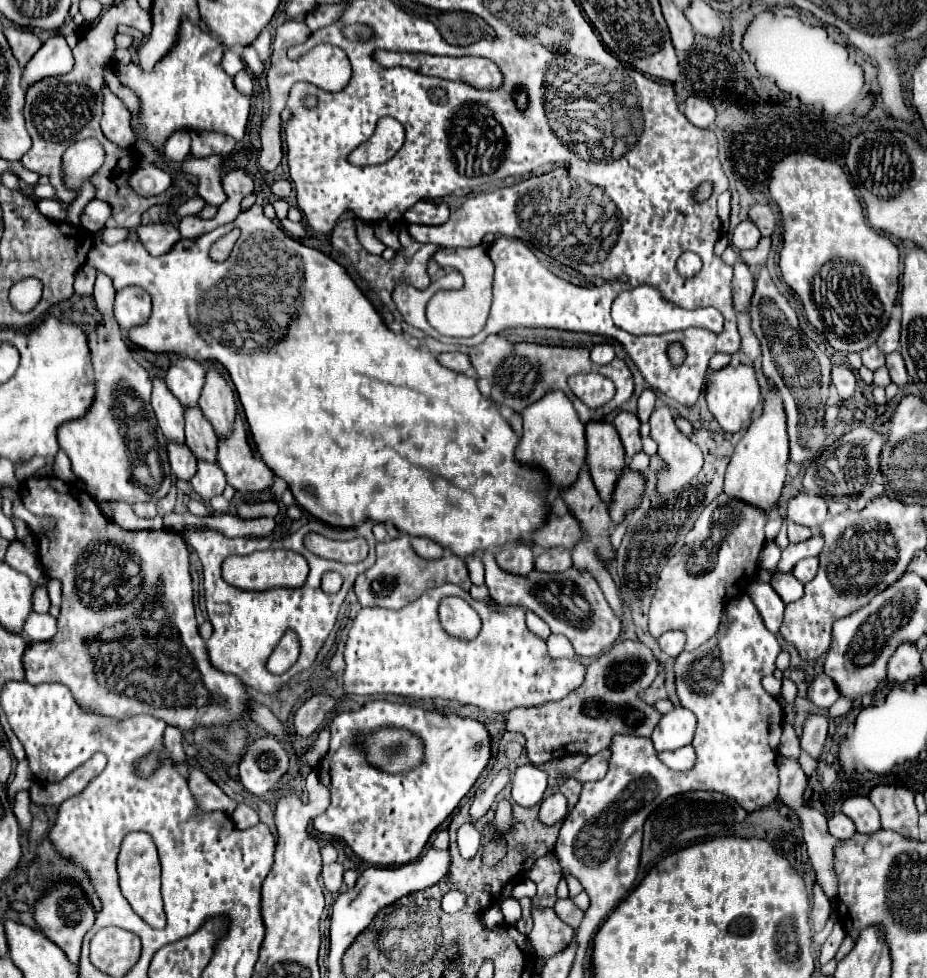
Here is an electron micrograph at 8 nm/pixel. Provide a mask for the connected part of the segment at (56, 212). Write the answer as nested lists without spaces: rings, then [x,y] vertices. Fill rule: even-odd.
[[[35,199],[38,210],[55,221],[65,221],[66,211],[57,199]]]

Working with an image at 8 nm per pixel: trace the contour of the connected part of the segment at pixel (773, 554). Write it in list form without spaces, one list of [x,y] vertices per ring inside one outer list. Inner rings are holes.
[[[767,541],[761,551],[761,567],[773,571],[779,563],[779,557],[781,557],[781,549],[773,541]]]

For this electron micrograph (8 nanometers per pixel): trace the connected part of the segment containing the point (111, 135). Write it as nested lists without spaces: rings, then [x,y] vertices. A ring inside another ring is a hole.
[[[103,87],[103,119],[101,119],[101,129],[105,137],[111,140],[111,143],[117,143],[125,149],[133,147],[133,131],[131,131],[131,113],[123,105],[119,97],[111,93],[109,87]]]

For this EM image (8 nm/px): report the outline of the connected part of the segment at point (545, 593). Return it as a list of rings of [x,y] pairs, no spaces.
[[[483,553],[481,559],[485,565],[485,585],[491,597],[501,605],[521,605],[531,609],[551,627],[553,633],[565,635],[571,641],[577,655],[597,657],[617,641],[617,635],[621,631],[621,621],[609,607],[603,591],[599,589],[591,573],[571,567],[561,573],[531,571],[529,575],[521,577],[499,569],[491,553]]]

